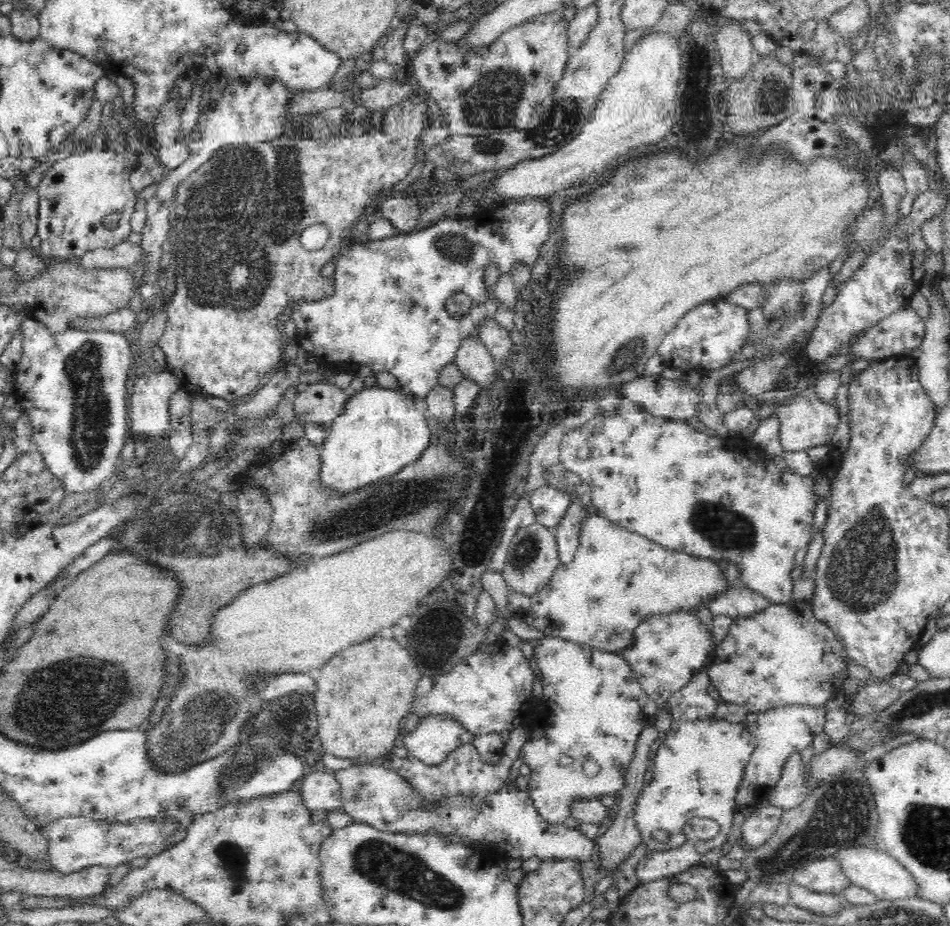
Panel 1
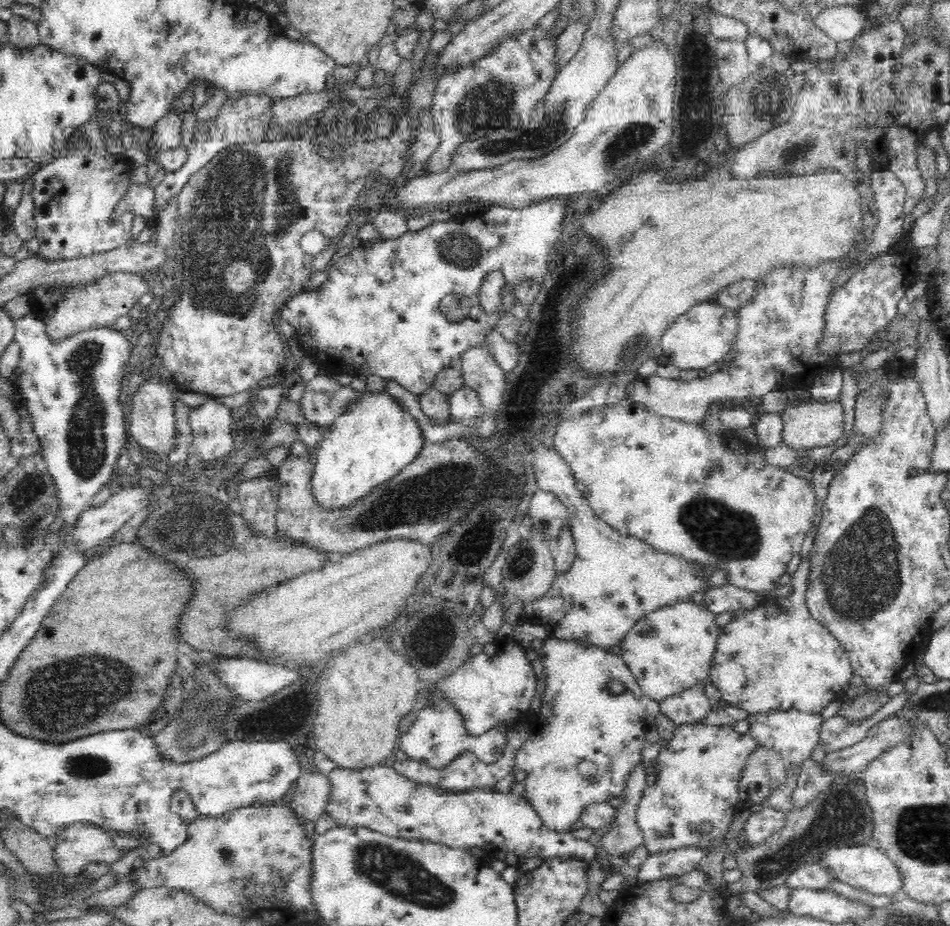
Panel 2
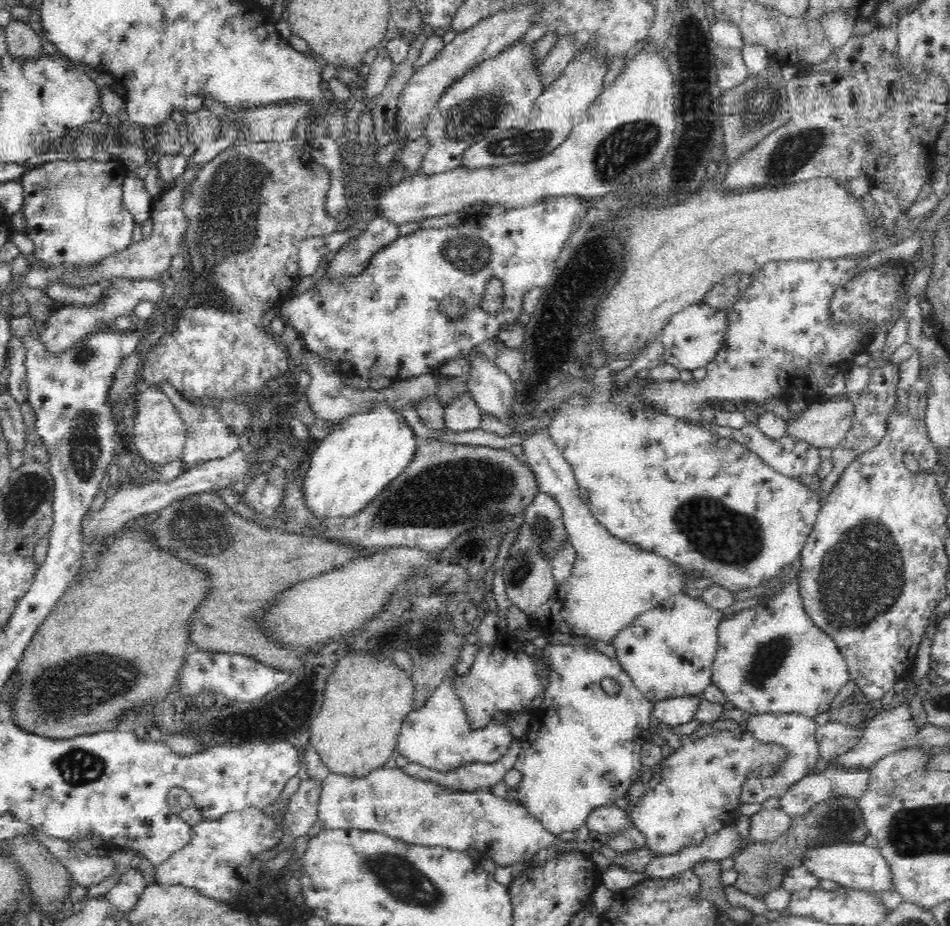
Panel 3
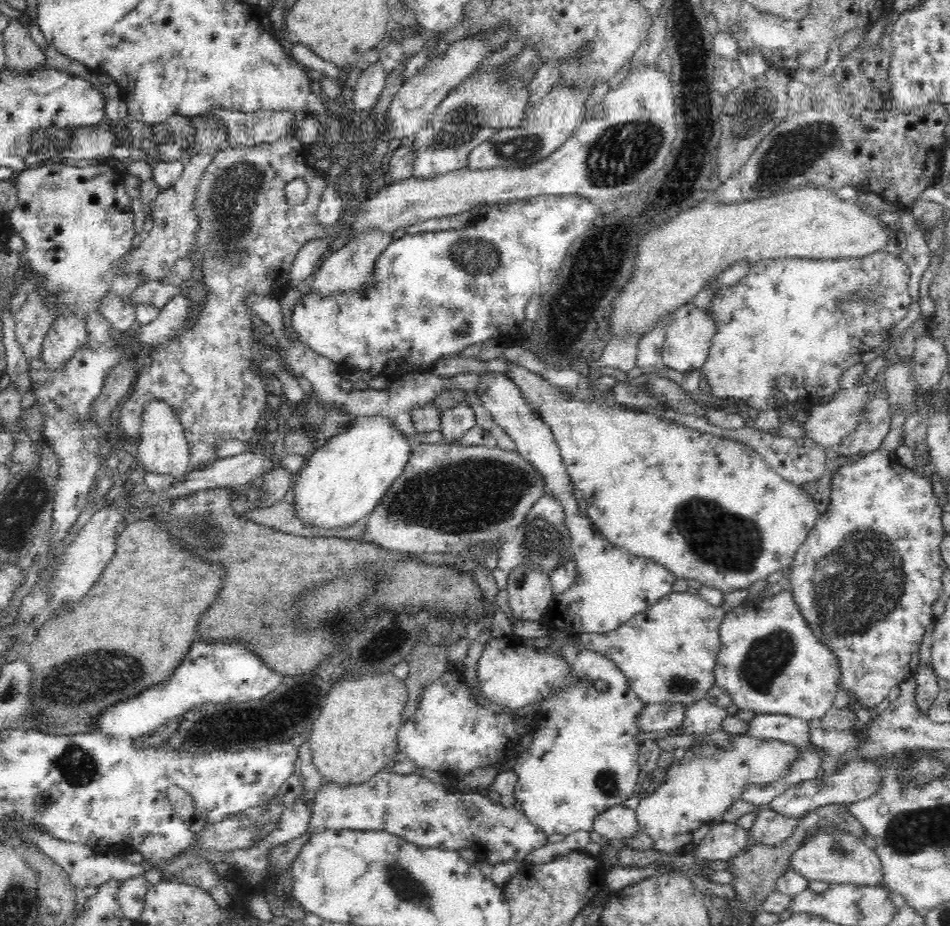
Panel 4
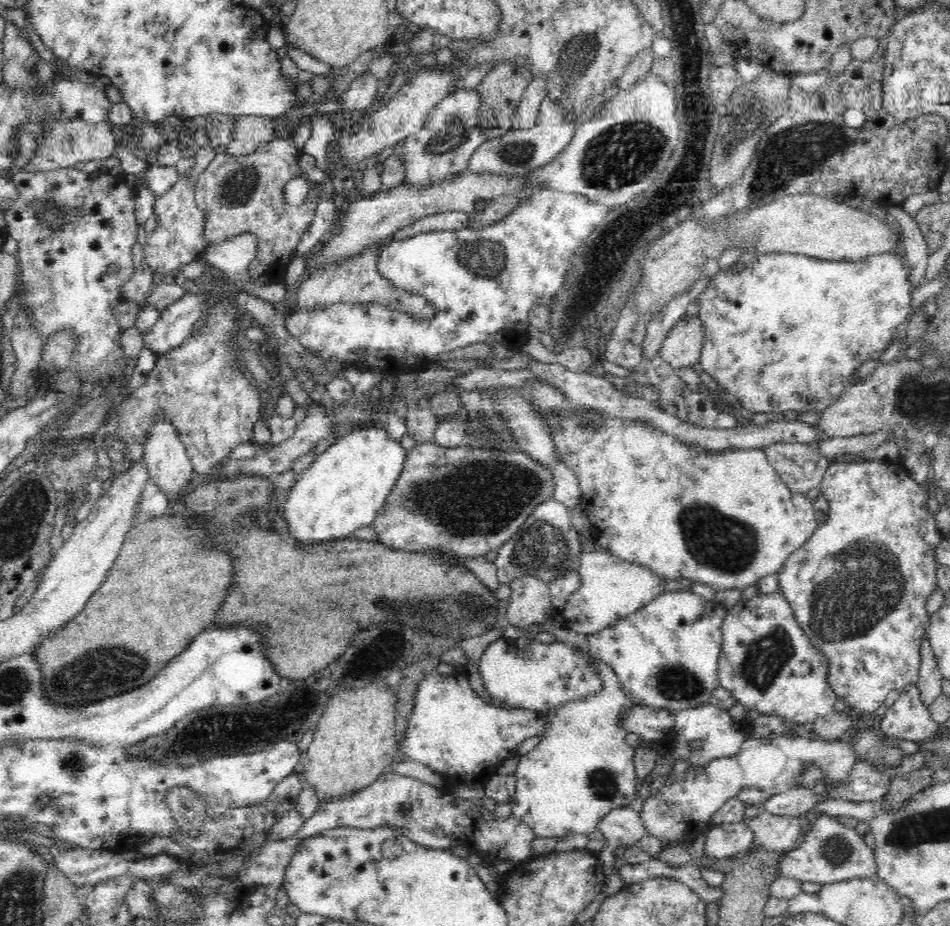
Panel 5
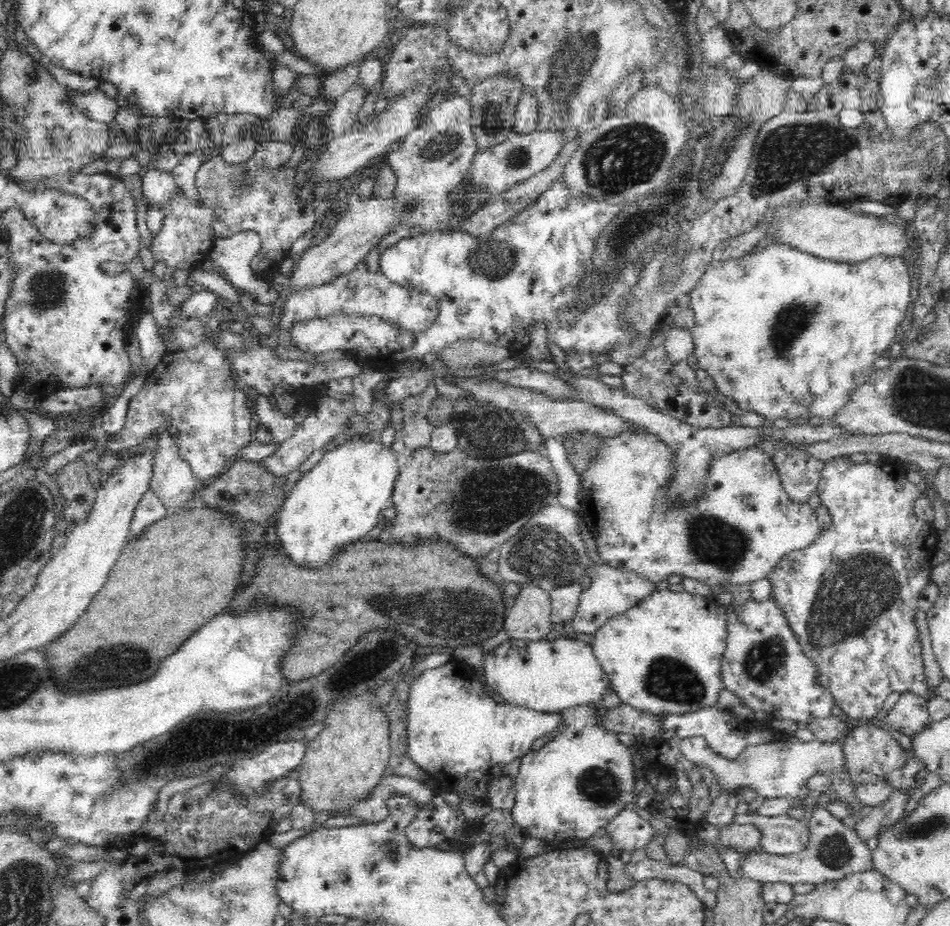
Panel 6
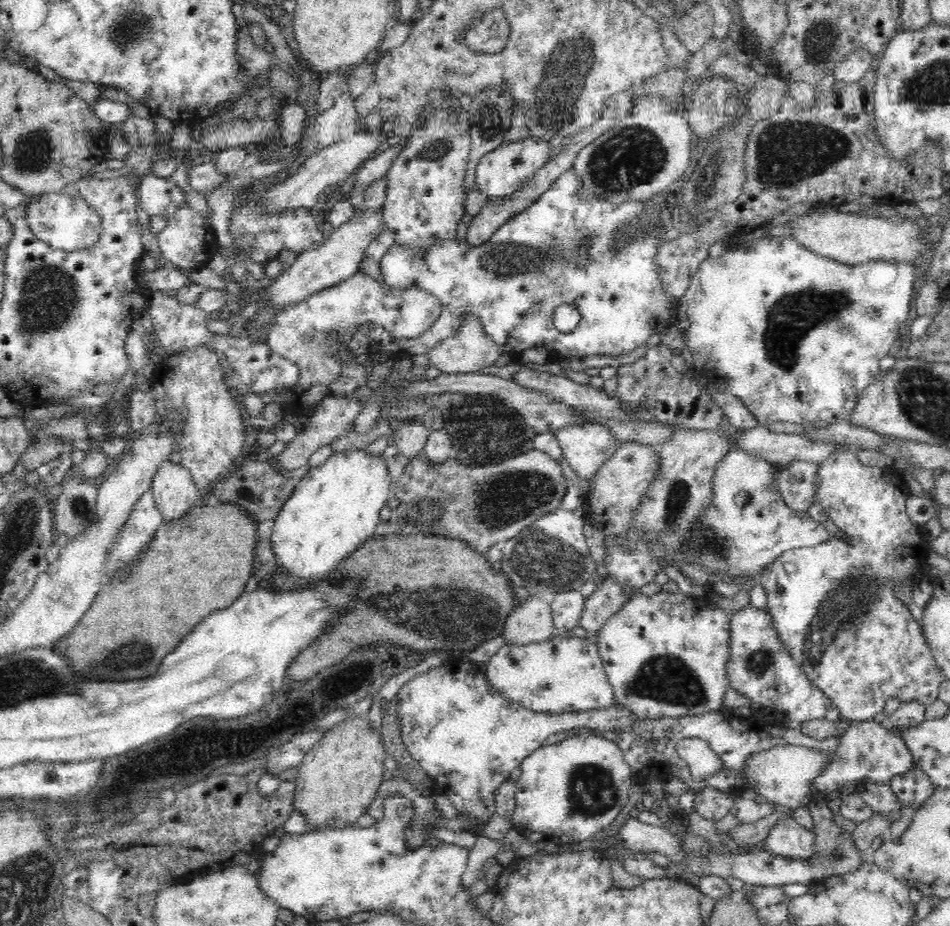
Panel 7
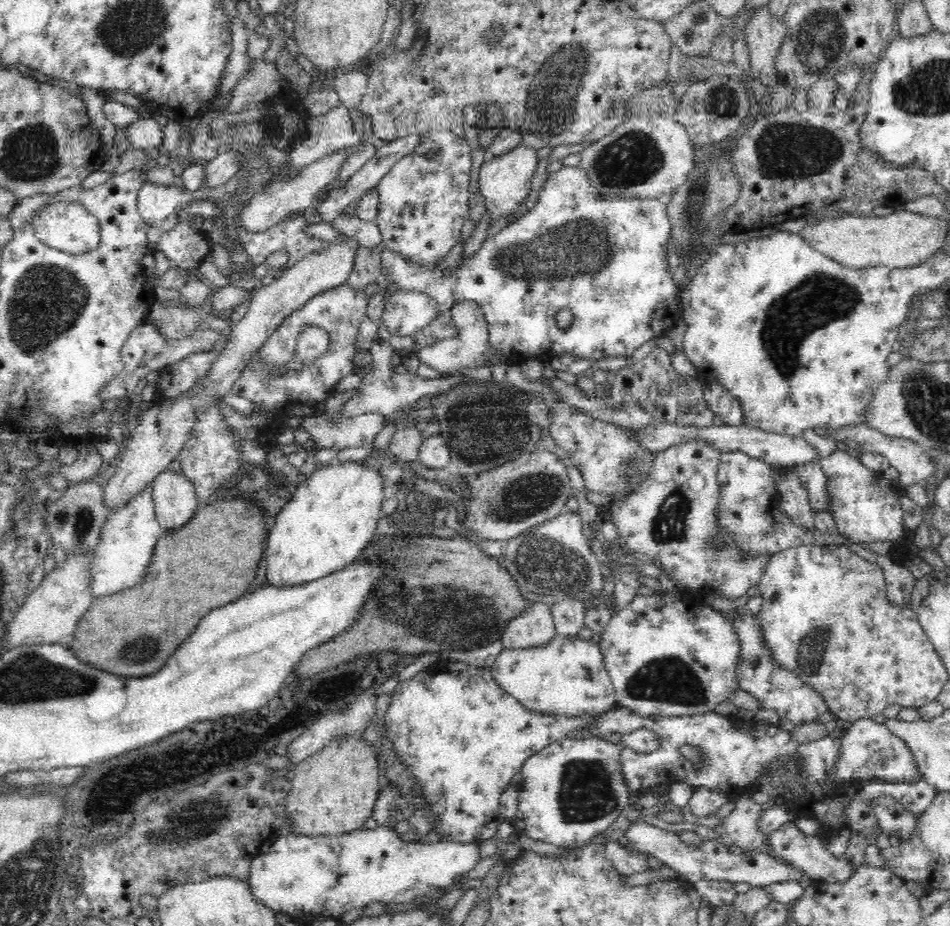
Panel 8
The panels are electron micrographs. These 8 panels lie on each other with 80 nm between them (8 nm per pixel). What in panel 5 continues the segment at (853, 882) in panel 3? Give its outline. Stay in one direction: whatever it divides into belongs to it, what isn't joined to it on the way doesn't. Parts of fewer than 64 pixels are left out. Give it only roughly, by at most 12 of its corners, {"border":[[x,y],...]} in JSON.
{"border":[[825,813],[778,877],[823,885],[877,874],[874,849]]}

